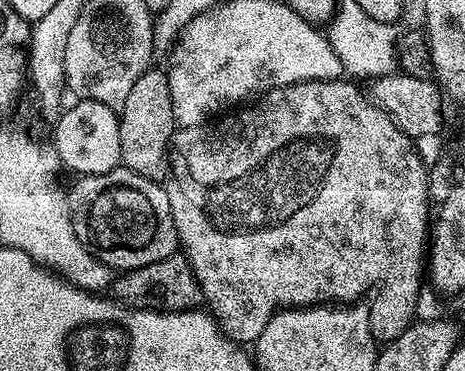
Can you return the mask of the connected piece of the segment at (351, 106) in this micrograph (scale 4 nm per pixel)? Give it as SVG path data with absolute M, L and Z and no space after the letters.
M341 78L338 80L303 80L302 82L291 84L285 88L272 88L269 92L263 93L255 102L249 103L247 106L241 107L231 114L221 115L215 122L199 124L193 128L177 127L175 134L172 135L172 143L168 145L170 179L167 181L166 187L168 189L168 197L170 198L170 210L174 214L176 239L184 255L188 257L188 262L191 264L194 274L196 275L196 280L200 283L200 289L204 291L204 298L207 307L210 309L211 315L215 317L220 327L224 329L224 333L241 346L248 346L256 341L258 334L262 334L262 330L266 330L266 322L270 322L270 318L273 314L279 312L282 308L306 308L314 304L332 304L333 302L339 302L341 305L347 306L353 302L363 301L366 298L372 313L372 333L376 336L377 341L380 342L397 340L397 338L408 329L409 324L413 323L414 317L416 316L416 303L422 291L420 279L422 279L423 276L425 279L426 276L426 249L430 244L430 216L428 220L428 204L430 205L428 177L430 175L430 168L429 165L424 165L424 160L420 157L419 150L412 145L415 144L413 137L407 136L407 134L366 95L365 89L363 92L356 84L359 83L353 82L348 78Z

